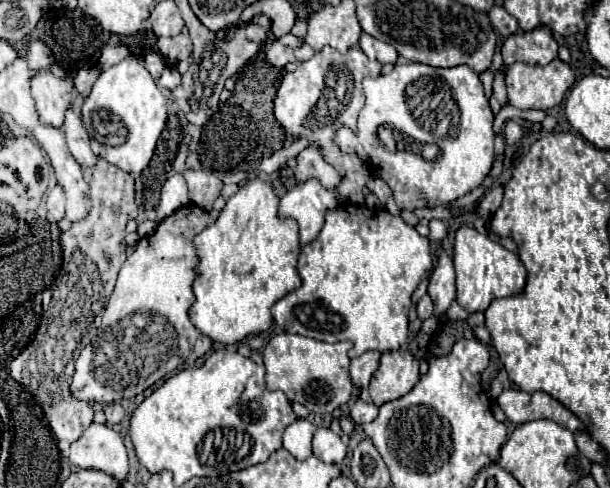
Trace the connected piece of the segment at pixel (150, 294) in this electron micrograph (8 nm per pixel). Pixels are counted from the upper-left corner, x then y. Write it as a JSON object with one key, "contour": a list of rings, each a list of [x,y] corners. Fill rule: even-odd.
{"contour":[[[189,204],[175,210],[153,234],[137,242],[119,272],[97,336],[77,358],[71,380],[71,394],[75,398],[103,404],[129,400],[167,374],[193,366],[211,350],[213,340],[201,334],[187,316],[195,300],[191,292],[197,266],[193,238],[209,224],[213,224],[211,216],[203,208]],[[111,384],[117,384],[117,390],[111,390]]]}

